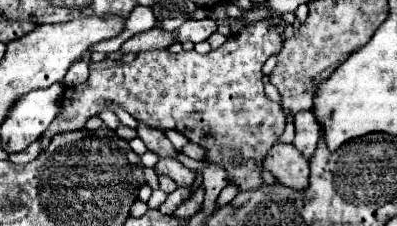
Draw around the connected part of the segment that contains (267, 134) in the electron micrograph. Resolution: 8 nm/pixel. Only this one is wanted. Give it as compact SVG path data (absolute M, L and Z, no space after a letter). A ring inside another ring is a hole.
M260 20L248 24L240 34L230 36L220 48L208 52L208 54L198 54L196 50L190 52L178 52L172 54L168 50L152 50L152 52L140 52L130 64L116 66L112 60L96 62L90 66L90 78L78 86L78 88L66 88L64 100L60 106L58 116L54 122L48 126L48 130L42 134L42 150L48 146L50 138L60 132L68 130L80 130L84 128L86 120L90 116L96 116L102 112L108 100L120 104L128 114L132 114L136 120L168 130L174 128L182 132L190 142L196 142L208 150L208 162L222 164L228 170L228 178L240 186L240 190L254 190L260 188L264 182L260 178L262 170L262 158L270 150L270 146L282 136L284 126L286 126L286 116L282 112L282 106L268 100L264 94L264 82L262 82L262 66L268 60L268 56L280 52L282 48L282 36L280 32L272 26L272 22ZM232 150L242 152L244 162L242 166L232 166Z

